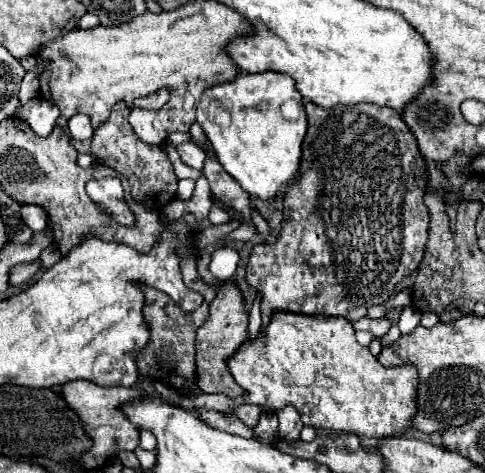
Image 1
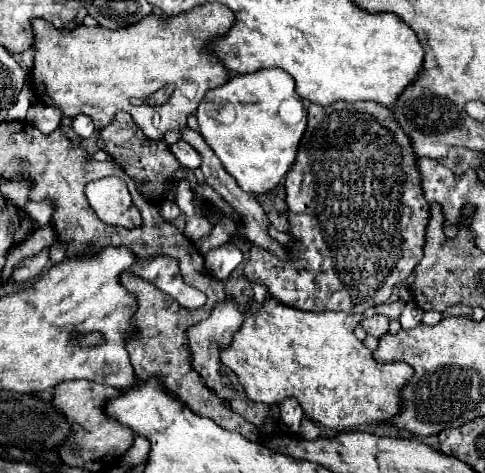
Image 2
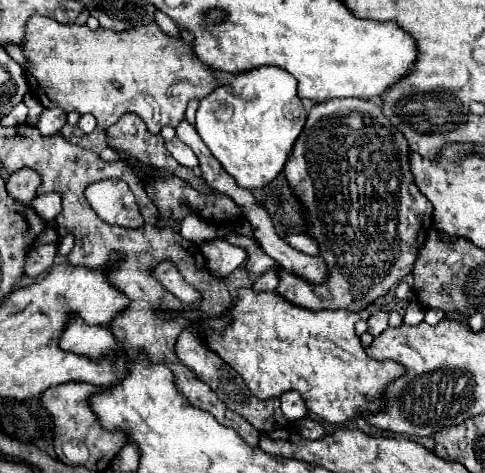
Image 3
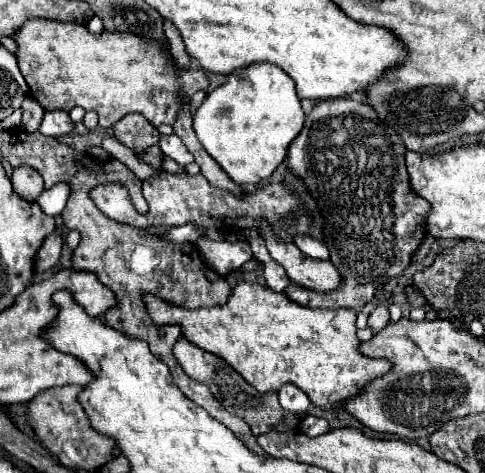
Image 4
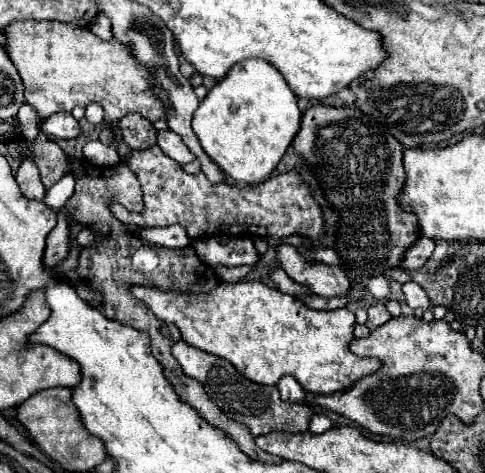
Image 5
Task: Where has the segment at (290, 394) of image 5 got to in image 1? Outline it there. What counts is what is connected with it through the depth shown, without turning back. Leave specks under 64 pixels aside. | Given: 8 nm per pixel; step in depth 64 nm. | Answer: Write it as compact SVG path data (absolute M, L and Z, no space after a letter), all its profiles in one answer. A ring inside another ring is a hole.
M288 406L288 408L280 410L278 420L280 420L278 436L286 442L298 442L300 440L300 430L302 430L302 420L300 420L300 414L296 412L296 408Z

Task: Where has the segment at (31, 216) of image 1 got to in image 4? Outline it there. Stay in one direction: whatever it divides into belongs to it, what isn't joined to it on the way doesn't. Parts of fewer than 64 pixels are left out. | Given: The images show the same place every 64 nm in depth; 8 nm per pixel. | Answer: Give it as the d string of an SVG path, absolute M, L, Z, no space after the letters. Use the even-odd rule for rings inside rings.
M58 184L58 186L52 186L50 190L44 190L38 198L36 198L36 204L42 208L44 214L48 216L58 216L62 210L64 210L64 204L66 204L66 196L68 196L70 188L68 184Z

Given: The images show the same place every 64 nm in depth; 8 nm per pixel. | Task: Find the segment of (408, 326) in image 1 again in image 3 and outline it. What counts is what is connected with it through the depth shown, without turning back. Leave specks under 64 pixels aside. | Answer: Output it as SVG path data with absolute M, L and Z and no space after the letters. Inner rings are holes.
M410 300L408 306L412 306L412 310L404 312L404 324L420 324L424 320L424 312L426 310L416 300Z

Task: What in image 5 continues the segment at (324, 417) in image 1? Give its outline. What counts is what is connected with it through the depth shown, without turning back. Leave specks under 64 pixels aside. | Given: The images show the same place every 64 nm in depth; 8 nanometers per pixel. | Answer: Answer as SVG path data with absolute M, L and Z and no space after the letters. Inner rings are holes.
M258 280L236 284L224 282L220 288L216 288L216 292L208 292L208 296L176 296L174 292L160 292L158 288L144 286L132 286L130 292L134 292L134 296L142 300L158 320L176 324L184 342L228 360L244 378L254 380L262 386L276 386L282 376L290 374L310 394L334 394L348 390L356 380L370 376L382 368L380 360L360 358L352 354L350 342L354 340L354 312L348 308L332 312L312 310L306 304L300 304L300 300L294 296L282 294L280 290L270 288Z

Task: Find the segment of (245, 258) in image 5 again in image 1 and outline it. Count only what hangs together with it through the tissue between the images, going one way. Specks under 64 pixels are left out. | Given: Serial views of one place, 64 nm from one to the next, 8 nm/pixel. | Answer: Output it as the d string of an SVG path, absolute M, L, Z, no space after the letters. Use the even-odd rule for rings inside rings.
M220 248L214 252L212 262L210 262L210 272L220 280L226 282L232 278L238 266L238 252L234 248Z

